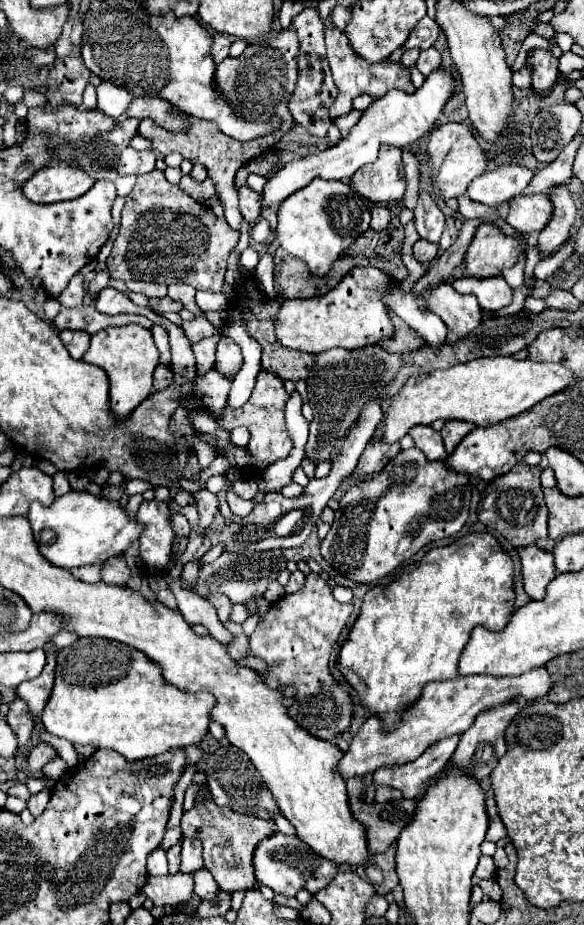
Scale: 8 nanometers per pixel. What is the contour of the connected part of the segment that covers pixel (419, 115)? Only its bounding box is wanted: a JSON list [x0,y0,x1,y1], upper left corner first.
[261,69,457,209]

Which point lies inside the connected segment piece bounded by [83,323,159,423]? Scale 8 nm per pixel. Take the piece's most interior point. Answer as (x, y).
(128, 354)

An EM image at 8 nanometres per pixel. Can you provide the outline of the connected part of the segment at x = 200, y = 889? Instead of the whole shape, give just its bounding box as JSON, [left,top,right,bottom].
[193,869,217,899]

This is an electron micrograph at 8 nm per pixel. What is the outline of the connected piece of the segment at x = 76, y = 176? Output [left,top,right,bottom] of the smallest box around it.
[23,163,95,203]

